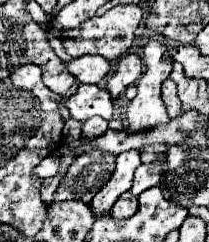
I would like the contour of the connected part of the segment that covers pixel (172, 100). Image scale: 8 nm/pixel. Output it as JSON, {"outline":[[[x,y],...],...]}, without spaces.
{"outline":[[[166,79],[162,83],[162,101],[164,101],[170,117],[176,117],[178,113],[182,113],[182,105],[180,105],[180,99],[176,95],[176,85],[172,79]]]}

